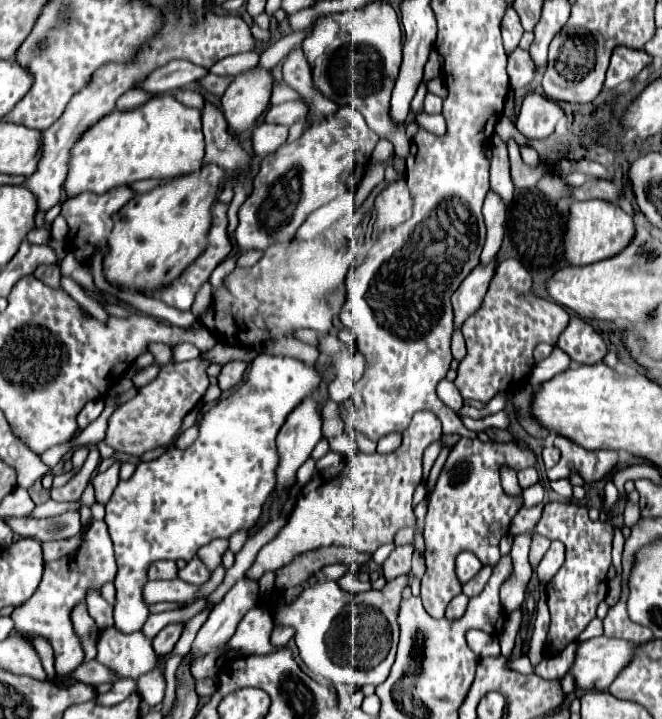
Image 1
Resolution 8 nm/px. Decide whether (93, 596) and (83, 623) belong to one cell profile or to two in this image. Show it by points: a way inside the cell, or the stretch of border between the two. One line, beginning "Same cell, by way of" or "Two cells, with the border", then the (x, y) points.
Two cells, with the border (85, 604), (87, 605), (90, 617), (92, 617), (92, 619), (94, 619), (94, 621), (96, 622), (97, 630)

